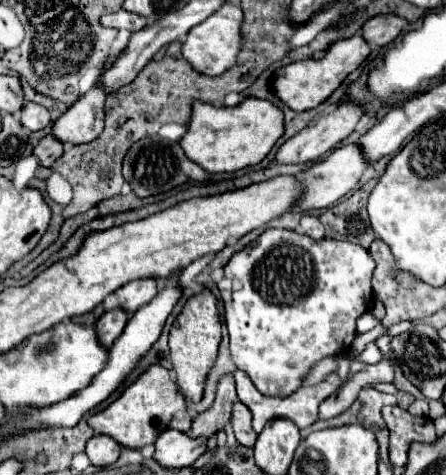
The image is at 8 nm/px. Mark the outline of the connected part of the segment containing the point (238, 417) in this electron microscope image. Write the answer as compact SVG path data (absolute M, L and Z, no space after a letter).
M242 402L234 404L234 410L232 410L232 428L234 428L236 440L242 446L246 446L246 448L254 446L256 432L254 432L252 422L250 422L250 410L246 410L246 406Z

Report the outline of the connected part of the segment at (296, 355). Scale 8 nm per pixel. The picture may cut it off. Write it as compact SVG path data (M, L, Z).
M266 230L264 234L258 236L258 240L250 246L246 246L244 250L240 250L238 254L234 254L230 258L230 262L224 268L224 278L218 282L222 300L224 300L224 314L226 314L226 324L228 324L228 332L230 332L230 354L232 360L236 364L238 370L246 372L250 376L250 380L254 382L254 386L258 388L260 394L266 396L290 396L294 394L294 390L298 390L306 378L306 374L326 356L346 356L352 340L356 338L356 320L358 316L362 316L366 310L370 310L372 302L374 302L374 294L372 294L372 286L370 286L370 278L374 272L376 264L370 258L370 252L364 250L362 246L356 246L348 240L312 240L308 236L296 234L292 230Z

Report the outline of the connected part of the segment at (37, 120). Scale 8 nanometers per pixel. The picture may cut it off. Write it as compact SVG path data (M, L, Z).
M28 102L20 112L20 122L30 132L36 132L36 130L42 130L42 128L46 128L50 124L50 112L40 104Z

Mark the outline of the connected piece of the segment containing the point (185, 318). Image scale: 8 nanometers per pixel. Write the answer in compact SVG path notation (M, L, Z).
M204 290L202 294L196 294L186 302L182 314L178 316L178 320L170 330L170 362L176 374L176 382L184 392L184 396L192 402L200 402L204 396L204 384L210 368L216 362L220 338L222 338L222 322L220 322L218 300L210 290Z

